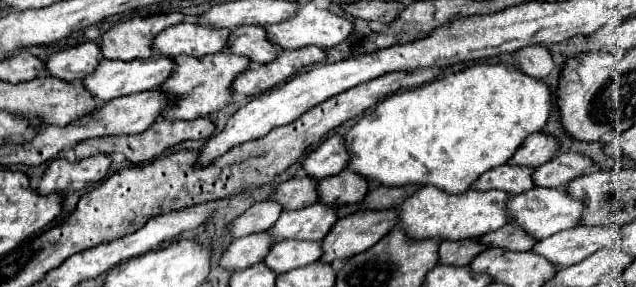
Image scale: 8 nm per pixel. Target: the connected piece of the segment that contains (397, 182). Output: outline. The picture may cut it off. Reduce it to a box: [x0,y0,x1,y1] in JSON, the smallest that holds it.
[345,64,553,194]

